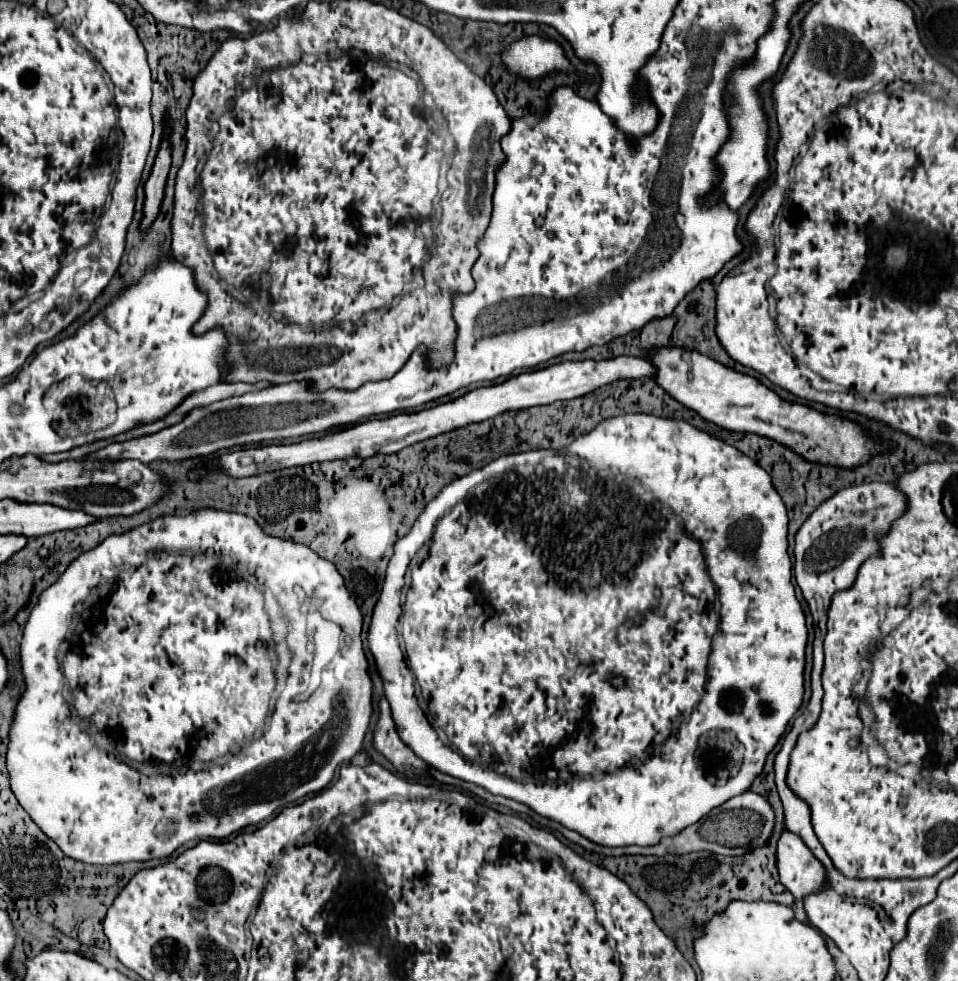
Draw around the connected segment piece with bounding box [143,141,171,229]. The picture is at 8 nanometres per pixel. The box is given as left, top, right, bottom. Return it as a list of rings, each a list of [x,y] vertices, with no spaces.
[[[163,141],[161,149],[157,153],[151,177],[145,183],[145,217],[143,217],[143,229],[147,229],[157,213],[159,213],[159,205],[163,199],[163,189],[165,189],[165,181],[167,181],[167,173],[171,167],[171,151],[169,151],[169,143]]]

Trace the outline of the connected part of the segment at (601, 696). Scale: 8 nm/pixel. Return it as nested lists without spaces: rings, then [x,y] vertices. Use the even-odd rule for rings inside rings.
[[[623,415],[609,418],[602,421],[601,425],[597,425],[591,433],[579,436],[565,449],[565,453],[545,453],[545,455],[549,455],[549,465],[545,459],[541,461],[533,459],[533,453],[499,457],[489,465],[485,465],[479,473],[473,471],[465,475],[465,479],[457,479],[455,483],[445,487],[445,491],[441,491],[437,499],[429,503],[431,507],[419,515],[411,533],[395,543],[397,551],[389,563],[381,597],[373,609],[373,621],[369,629],[369,649],[385,681],[385,697],[391,705],[397,733],[421,759],[425,759],[425,763],[447,775],[459,777],[469,783],[477,783],[479,787],[485,787],[495,795],[517,799],[519,803],[525,803],[539,815],[559,821],[567,829],[581,833],[593,843],[609,847],[653,845],[659,843],[661,837],[673,835],[689,827],[691,823],[697,823],[713,807],[747,791],[753,779],[761,773],[765,757],[785,733],[789,719],[801,707],[807,627],[805,627],[805,615],[795,597],[795,587],[791,583],[785,505],[777,495],[777,491],[773,489],[769,475],[761,467],[757,467],[757,463],[753,463],[747,455],[741,455],[741,451],[737,451],[735,447],[679,419],[663,419],[653,415]],[[433,507],[445,509],[445,515],[439,517],[437,527],[433,527],[433,533],[423,543],[417,557],[411,559],[411,553],[407,553],[405,549],[405,541],[411,541],[411,537],[421,537],[425,533],[427,515],[433,511]],[[673,513],[677,513],[683,519],[685,531],[693,535],[701,545],[693,537],[685,535],[681,521]],[[731,545],[753,545],[753,553],[737,551]],[[713,583],[719,591],[719,601],[721,601],[719,627],[717,627],[717,595],[715,595],[717,591]],[[711,637],[713,637],[713,649],[707,665],[707,651]],[[417,685],[421,689],[423,705],[419,703],[417,697]],[[709,729],[731,731],[745,747],[743,765],[739,773],[727,779],[723,787],[711,785],[701,774],[701,769],[696,768],[699,765],[695,758],[697,741]],[[531,759],[533,759],[533,771],[529,777],[517,777],[517,779],[511,777],[511,773],[515,775],[515,769],[523,775]]]

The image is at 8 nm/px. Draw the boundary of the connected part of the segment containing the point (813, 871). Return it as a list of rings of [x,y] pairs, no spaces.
[[[783,831],[777,843],[777,871],[781,883],[797,899],[801,899],[805,891],[817,891],[817,887],[821,887],[821,879],[825,879],[821,863],[817,863],[805,843],[789,831]]]

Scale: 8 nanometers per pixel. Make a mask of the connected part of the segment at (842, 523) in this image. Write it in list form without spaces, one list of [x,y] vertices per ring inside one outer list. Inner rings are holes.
[[[863,483],[845,487],[837,495],[821,503],[795,533],[795,579],[813,615],[817,637],[823,639],[827,623],[827,607],[835,591],[853,585],[857,567],[877,551],[877,535],[889,529],[889,523],[905,509],[905,497],[893,483]]]

